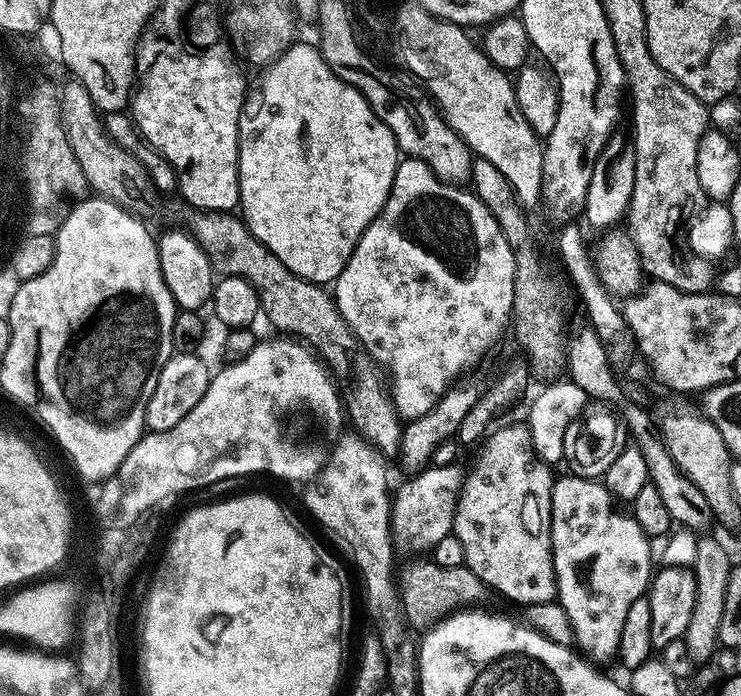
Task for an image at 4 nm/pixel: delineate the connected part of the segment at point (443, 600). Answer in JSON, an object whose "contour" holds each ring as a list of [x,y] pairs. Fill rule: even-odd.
{"contour":[[[414,558],[401,565],[398,572],[398,587],[400,599],[403,602],[405,620],[410,628],[422,630],[431,627],[436,619],[447,615],[459,606],[475,603],[481,593],[485,593],[484,584],[467,565],[462,567],[442,567],[431,558]],[[420,628],[420,629],[419,629]]]}

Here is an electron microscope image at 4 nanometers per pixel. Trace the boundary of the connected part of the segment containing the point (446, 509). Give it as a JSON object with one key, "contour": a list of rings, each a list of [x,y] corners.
{"contour":[[[459,463],[446,466],[428,466],[417,471],[413,480],[408,481],[397,493],[395,491],[392,503],[392,530],[397,537],[408,540],[409,544],[416,548],[430,550],[442,538],[453,535],[452,523],[458,506],[460,492],[464,489],[466,472],[460,469]]]}

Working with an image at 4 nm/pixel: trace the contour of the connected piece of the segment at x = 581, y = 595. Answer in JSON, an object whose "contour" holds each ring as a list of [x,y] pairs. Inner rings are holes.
{"contour":[[[564,474],[564,477],[557,479],[552,486],[552,561],[554,562],[554,570],[556,571],[556,590],[558,593],[558,603],[564,608],[570,624],[573,627],[575,635],[575,643],[579,645],[585,653],[592,653],[600,659],[608,660],[617,655],[620,650],[620,639],[622,638],[622,626],[626,622],[626,614],[630,611],[630,606],[634,606],[636,599],[647,593],[654,575],[654,567],[652,568],[652,548],[650,545],[650,537],[642,530],[642,526],[638,526],[638,522],[627,511],[615,512],[618,507],[617,501],[614,499],[608,487],[599,479],[587,480],[581,476],[573,476]]]}

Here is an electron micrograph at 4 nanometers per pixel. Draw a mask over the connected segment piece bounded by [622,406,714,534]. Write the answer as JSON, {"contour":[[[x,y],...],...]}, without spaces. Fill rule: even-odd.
{"contour":[[[628,406],[625,408],[624,416],[622,412],[623,423],[626,425],[627,431],[629,428],[633,432],[636,438],[635,443],[646,458],[648,479],[655,485],[658,494],[661,495],[662,502],[666,505],[666,510],[670,510],[670,518],[673,525],[679,526],[681,529],[688,529],[695,534],[707,533],[713,527],[714,517],[710,506],[706,502],[706,497],[698,491],[698,486],[694,486],[690,482],[690,478],[686,478],[686,474],[682,474],[682,470],[678,470],[674,458],[670,458],[666,446],[660,441],[655,419],[649,413],[647,416],[642,410],[644,409],[643,407]]]}

